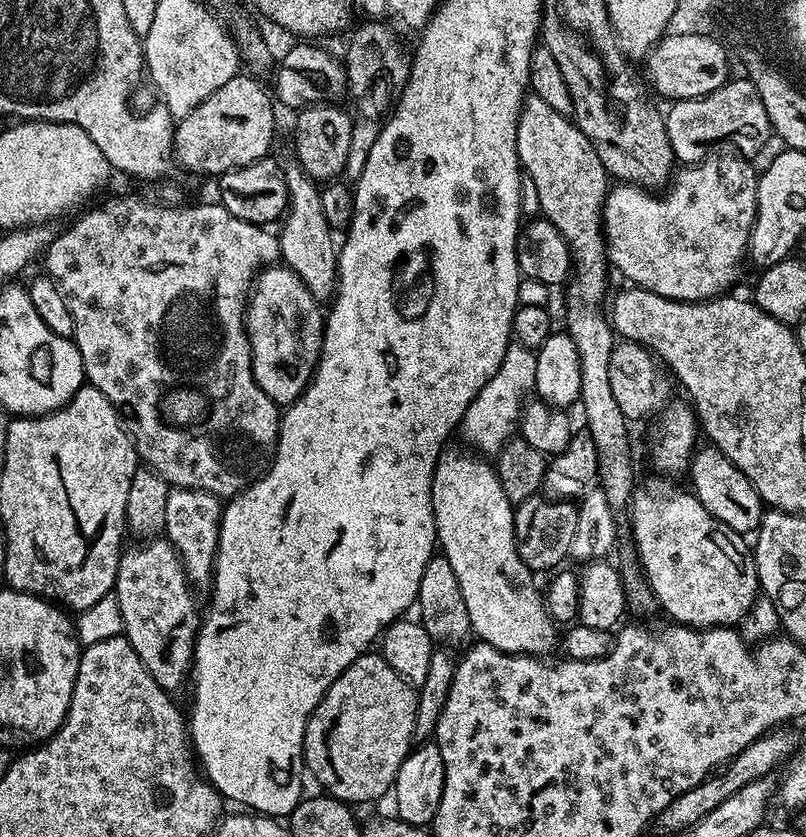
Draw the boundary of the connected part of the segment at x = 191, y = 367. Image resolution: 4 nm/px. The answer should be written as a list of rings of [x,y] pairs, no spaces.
[[[120,196],[117,200],[108,200],[105,204],[100,204],[97,208],[92,209],[86,213],[81,220],[76,220],[69,226],[65,232],[61,231],[56,239],[52,241],[51,246],[48,247],[47,252],[42,257],[42,263],[45,264],[47,275],[51,276],[53,280],[57,281],[60,286],[60,293],[64,295],[64,301],[68,304],[68,309],[72,315],[72,336],[78,354],[82,354],[82,366],[84,367],[85,381],[91,387],[102,390],[102,394],[106,394],[109,402],[116,407],[117,412],[120,413],[121,421],[126,425],[128,435],[132,438],[132,444],[136,448],[137,457],[147,467],[153,468],[157,474],[168,483],[169,486],[178,488],[201,488],[210,494],[221,498],[231,498],[244,491],[253,480],[257,479],[265,471],[266,465],[269,463],[270,457],[273,455],[276,447],[276,439],[280,433],[280,418],[282,415],[281,409],[273,404],[272,399],[260,389],[258,382],[252,373],[252,347],[248,341],[248,329],[246,327],[246,301],[252,291],[253,283],[261,271],[273,262],[280,260],[280,242],[275,235],[268,233],[267,227],[251,224],[242,218],[234,218],[234,214],[230,214],[230,210],[223,208],[219,202],[212,202],[212,204],[196,204],[193,208],[184,208],[185,206],[169,206],[163,202],[155,202],[151,204],[148,200],[139,200],[136,196]]]

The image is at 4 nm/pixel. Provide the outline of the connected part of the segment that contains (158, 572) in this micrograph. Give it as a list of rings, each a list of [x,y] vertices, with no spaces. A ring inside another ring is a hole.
[[[148,538],[137,548],[120,557],[114,595],[122,609],[123,635],[142,658],[154,682],[169,694],[187,685],[192,671],[192,655],[196,649],[198,612],[192,601],[190,581],[184,563],[167,538]]]

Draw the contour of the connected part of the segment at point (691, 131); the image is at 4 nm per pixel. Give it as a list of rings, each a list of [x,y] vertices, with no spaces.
[[[747,78],[729,79],[727,84],[723,84],[721,88],[702,98],[678,100],[669,108],[672,109],[664,116],[666,134],[670,138],[670,146],[674,150],[677,161],[684,166],[700,163],[709,155],[713,146],[727,144],[741,152],[743,156],[755,157],[755,152],[763,150],[768,136],[773,135],[766,106],[762,106],[762,98],[758,90]]]

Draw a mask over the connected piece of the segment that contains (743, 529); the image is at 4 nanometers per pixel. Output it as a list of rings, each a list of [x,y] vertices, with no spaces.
[[[711,446],[697,447],[690,461],[691,476],[691,491],[698,498],[698,502],[702,502],[702,506],[706,506],[706,510],[710,510],[714,518],[718,518],[718,522],[726,522],[730,530],[741,534],[755,533],[760,527],[766,505],[760,499],[758,490],[754,490],[750,478],[746,478],[746,474],[742,474],[742,470],[738,470],[738,466],[734,466],[734,462],[730,462],[730,458],[722,454],[722,450]]]

